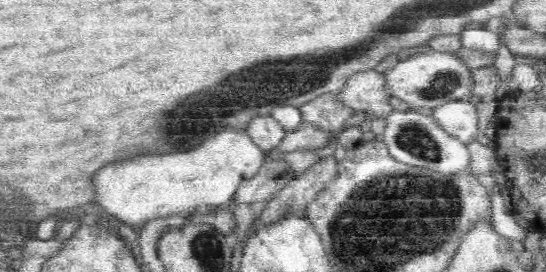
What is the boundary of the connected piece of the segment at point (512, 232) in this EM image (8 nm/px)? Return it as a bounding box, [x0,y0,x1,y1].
[490,185,527,244]

